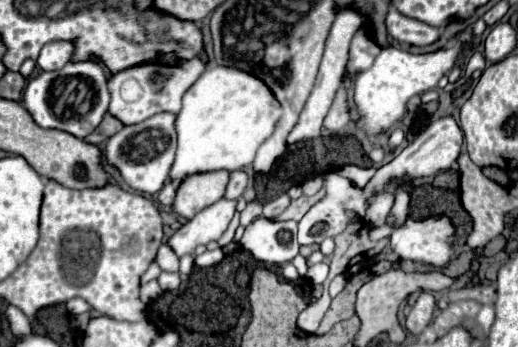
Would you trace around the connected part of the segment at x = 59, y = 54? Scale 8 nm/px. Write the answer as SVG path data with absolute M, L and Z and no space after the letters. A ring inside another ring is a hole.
M56 41L42 47L36 63L42 71L58 71L70 61L70 53L74 51L74 45L70 41Z

